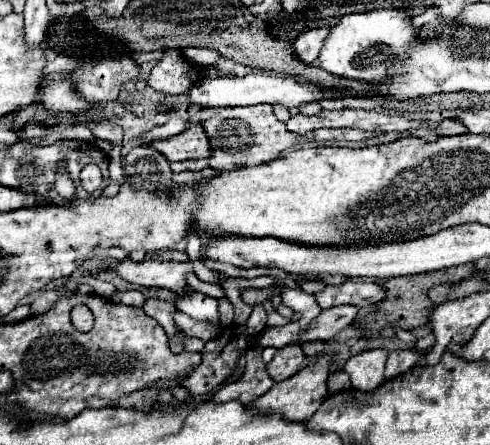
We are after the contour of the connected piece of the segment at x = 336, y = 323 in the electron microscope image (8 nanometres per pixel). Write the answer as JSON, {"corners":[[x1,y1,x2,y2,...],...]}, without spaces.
{"corners":[[338,305,334,309,326,309,310,323,310,327,300,337,300,341,314,341,314,339,328,341,334,335,338,335,342,329,352,325,352,321,356,319,356,313,358,313,358,307,354,305]]}

